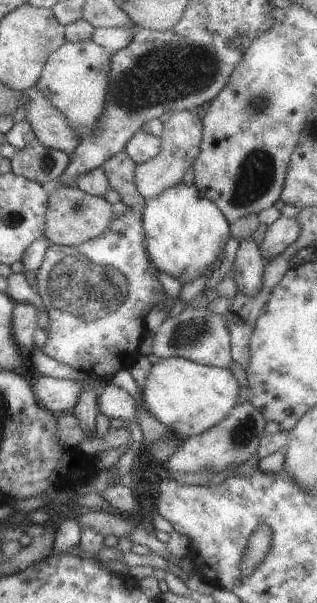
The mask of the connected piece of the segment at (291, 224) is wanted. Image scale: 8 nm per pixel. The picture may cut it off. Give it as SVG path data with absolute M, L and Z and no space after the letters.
M279 216L276 221L272 221L266 227L264 237L260 241L260 249L268 257L272 257L272 255L277 257L282 254L284 249L288 249L288 245L292 245L296 241L298 233L300 233L300 225L296 219Z

